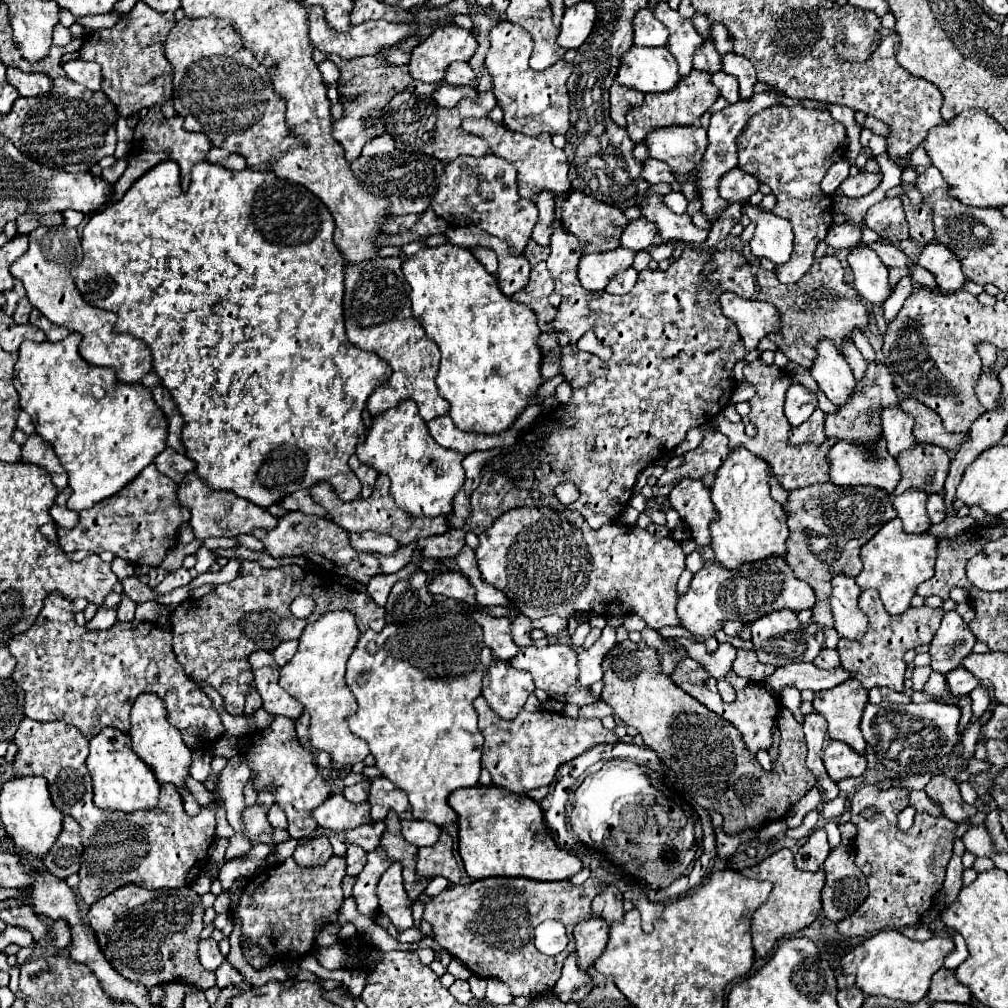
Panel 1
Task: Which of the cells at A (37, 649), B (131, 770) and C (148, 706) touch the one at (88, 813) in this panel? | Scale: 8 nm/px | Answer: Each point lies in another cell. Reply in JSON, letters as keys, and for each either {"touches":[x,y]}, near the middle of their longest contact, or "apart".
{"A":{"touches":[59,721]},"B":{"touches":[108,808]},"C":{"touches":[170,784]}}

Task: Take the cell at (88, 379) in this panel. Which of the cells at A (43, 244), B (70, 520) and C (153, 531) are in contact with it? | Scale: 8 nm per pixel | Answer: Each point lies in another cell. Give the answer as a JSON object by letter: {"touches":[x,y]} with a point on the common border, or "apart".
{"A":{"touches":[100,366]},"B":{"touches":[67,500]},"C":{"touches":[118,490]}}

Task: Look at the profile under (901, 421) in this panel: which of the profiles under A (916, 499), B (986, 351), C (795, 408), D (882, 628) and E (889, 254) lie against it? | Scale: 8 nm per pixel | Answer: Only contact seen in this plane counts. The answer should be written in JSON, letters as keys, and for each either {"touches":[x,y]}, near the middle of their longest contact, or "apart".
{"A":"apart","B":"apart","C":"apart","D":"apart","E":"apart"}

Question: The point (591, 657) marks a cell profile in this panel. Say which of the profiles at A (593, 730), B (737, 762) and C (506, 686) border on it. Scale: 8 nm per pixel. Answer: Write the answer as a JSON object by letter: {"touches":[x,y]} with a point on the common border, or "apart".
{"A":"apart","B":{"touches":[603,659]},"C":"apart"}

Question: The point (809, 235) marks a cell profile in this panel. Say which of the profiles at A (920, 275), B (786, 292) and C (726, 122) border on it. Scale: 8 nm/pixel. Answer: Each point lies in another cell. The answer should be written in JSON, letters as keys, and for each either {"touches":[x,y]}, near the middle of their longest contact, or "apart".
{"A":"apart","B":{"touches":[793,283]},"C":{"touches":[744,126]}}

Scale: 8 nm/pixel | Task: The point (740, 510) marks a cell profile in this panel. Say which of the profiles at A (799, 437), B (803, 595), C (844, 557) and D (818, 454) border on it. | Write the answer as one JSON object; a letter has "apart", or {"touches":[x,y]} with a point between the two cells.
{"A":"apart","B":{"touches":[748,561]},"C":{"touches":[787,528]},"D":{"touches":[753,454]}}

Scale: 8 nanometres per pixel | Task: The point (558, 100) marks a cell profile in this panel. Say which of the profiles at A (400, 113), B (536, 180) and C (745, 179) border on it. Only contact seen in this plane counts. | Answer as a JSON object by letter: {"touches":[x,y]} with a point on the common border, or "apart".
{"A":{"touches":[494,96]},"B":{"touches":[526,134]},"C":"apart"}

